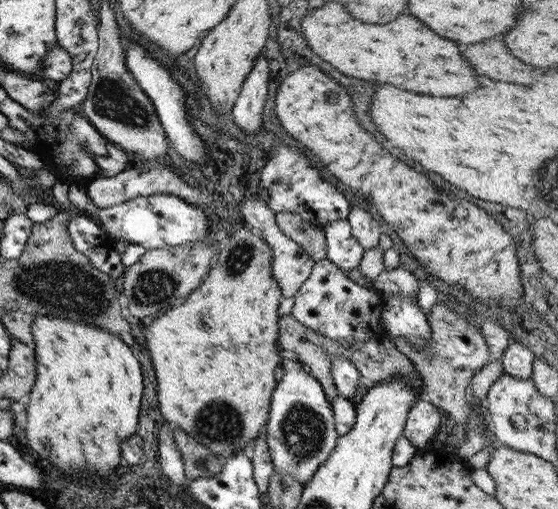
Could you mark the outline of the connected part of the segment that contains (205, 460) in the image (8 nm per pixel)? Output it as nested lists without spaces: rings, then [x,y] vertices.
[[[177,427],[173,429],[172,436],[179,450],[184,465],[184,476],[187,479],[205,477],[214,479],[214,475],[221,471],[224,459],[214,457],[207,448],[193,441],[189,435],[185,435],[183,431],[177,431]]]

